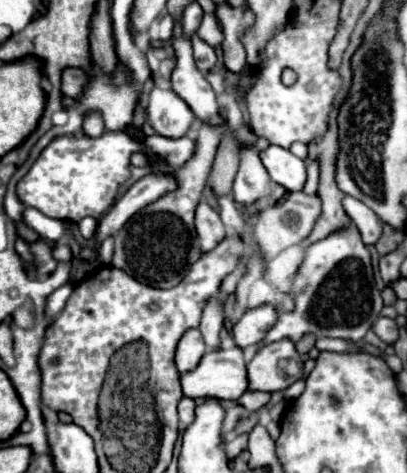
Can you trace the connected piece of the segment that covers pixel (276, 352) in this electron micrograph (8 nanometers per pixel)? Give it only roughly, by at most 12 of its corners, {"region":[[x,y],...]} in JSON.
{"region":[[291,339],[259,347],[251,391],[279,391],[303,377]]}

